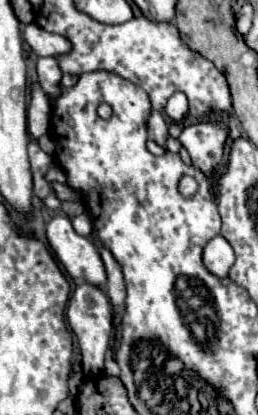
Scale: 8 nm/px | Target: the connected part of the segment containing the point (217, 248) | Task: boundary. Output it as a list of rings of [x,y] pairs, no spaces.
[[[222,236],[212,238],[204,248],[204,266],[218,278],[226,278],[234,264],[234,250]]]

